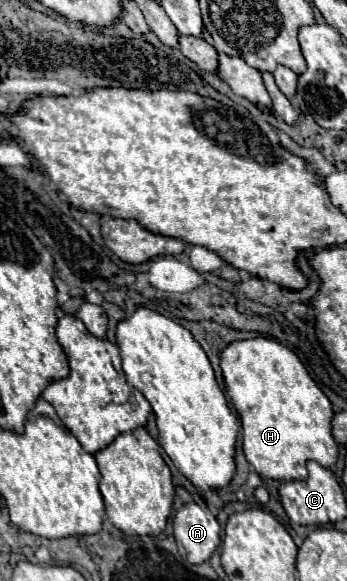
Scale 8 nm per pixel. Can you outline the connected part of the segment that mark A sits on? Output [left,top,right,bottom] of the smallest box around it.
[174,502,222,564]

